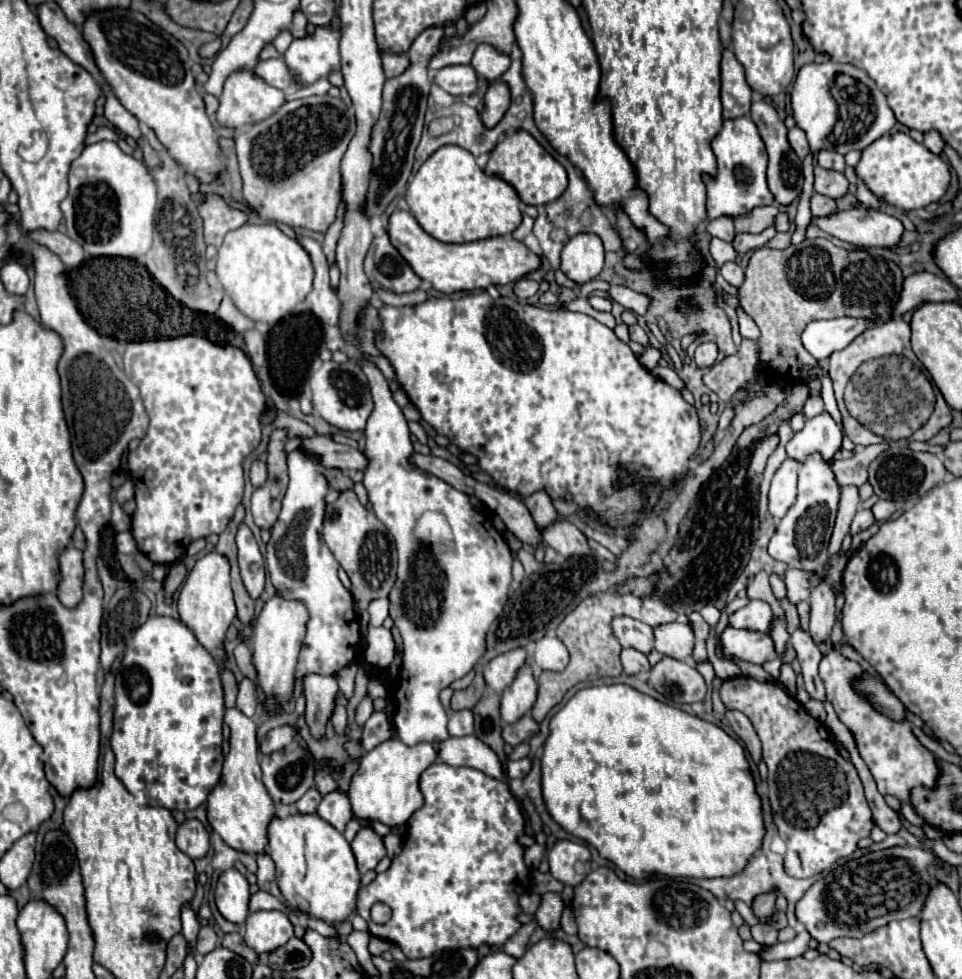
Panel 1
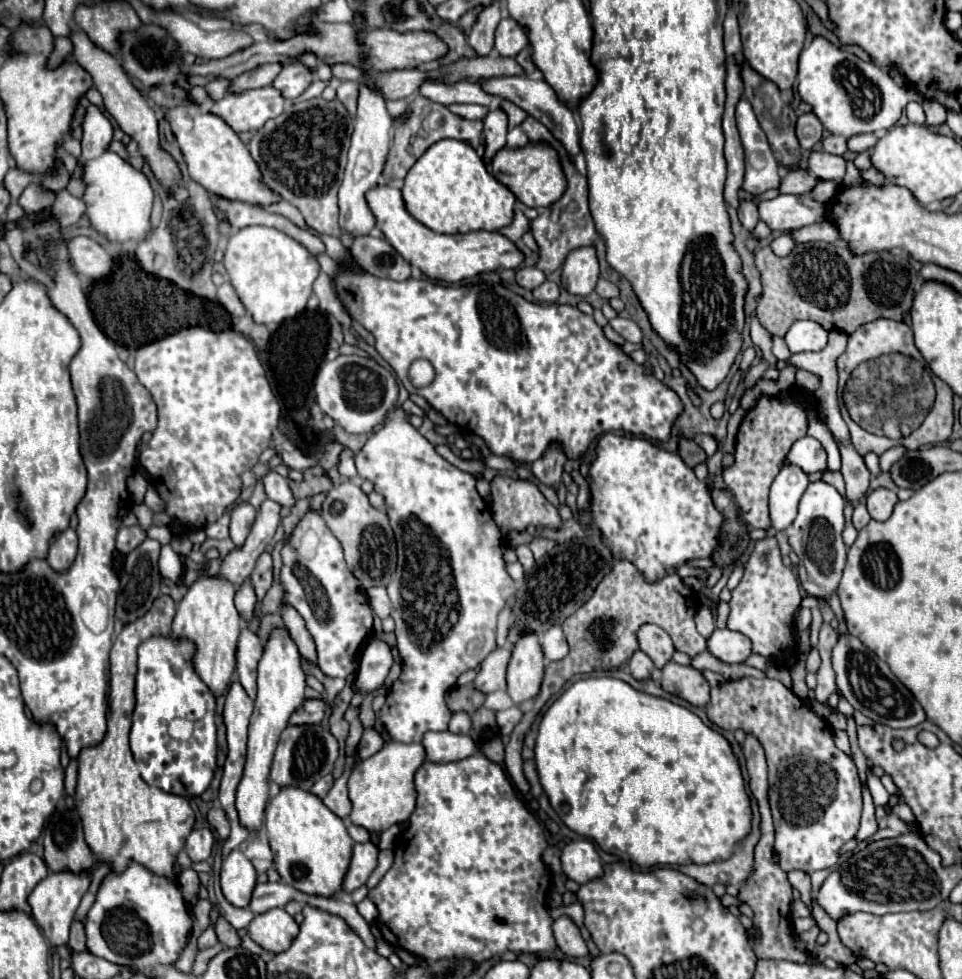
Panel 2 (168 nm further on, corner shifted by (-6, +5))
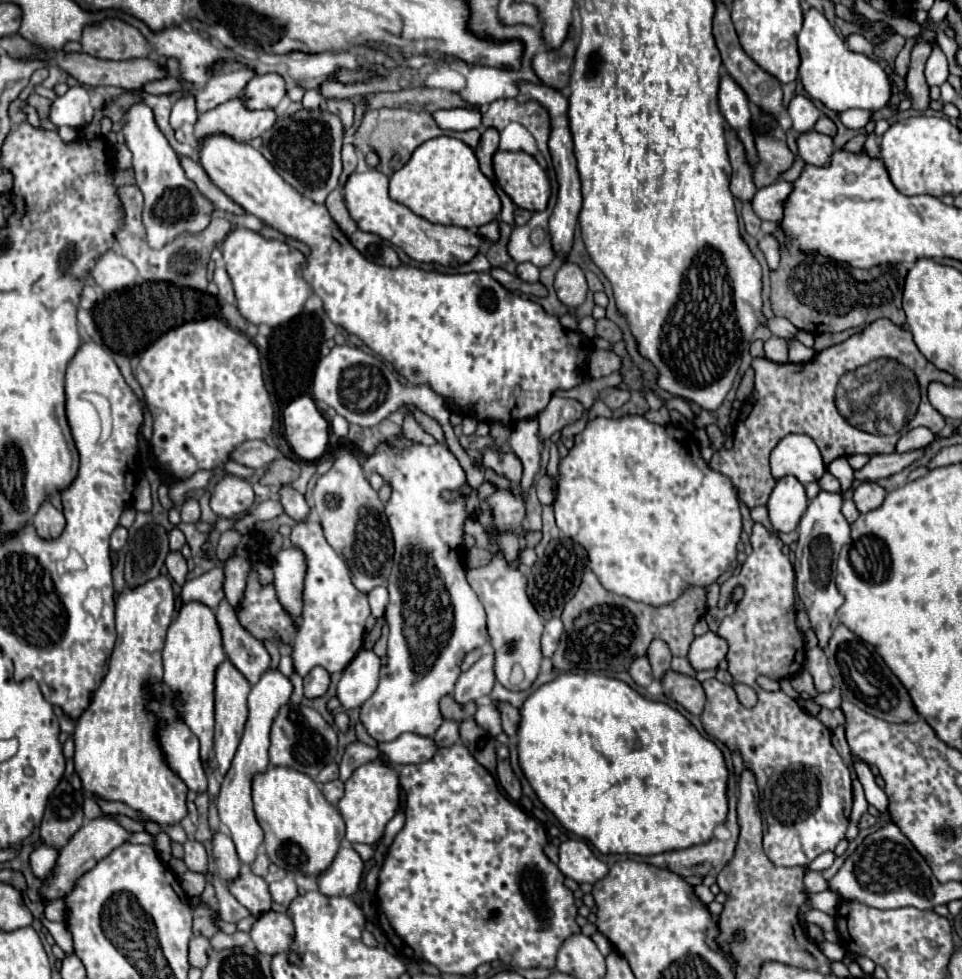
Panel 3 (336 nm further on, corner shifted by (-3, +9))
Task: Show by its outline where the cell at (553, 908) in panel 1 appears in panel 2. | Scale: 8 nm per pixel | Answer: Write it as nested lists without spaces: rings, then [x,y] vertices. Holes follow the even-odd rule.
[[[558,917],[554,921],[554,937],[556,937],[556,945],[558,949],[568,957],[568,959],[580,959],[580,957],[588,957],[588,945],[582,939],[578,927],[570,921],[570,917]]]

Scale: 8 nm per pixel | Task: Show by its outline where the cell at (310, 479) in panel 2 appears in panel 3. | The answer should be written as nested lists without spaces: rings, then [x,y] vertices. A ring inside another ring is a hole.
[[[279,457],[271,467],[269,473],[261,479],[261,483],[265,485],[285,485],[285,483],[293,483],[299,477],[299,463],[289,459],[289,457]]]

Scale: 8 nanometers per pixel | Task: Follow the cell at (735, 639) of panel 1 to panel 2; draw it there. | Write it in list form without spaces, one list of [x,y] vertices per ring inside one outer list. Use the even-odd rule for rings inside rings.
[[[716,629],[706,641],[706,649],[724,663],[742,663],[752,653],[748,637],[730,629]]]

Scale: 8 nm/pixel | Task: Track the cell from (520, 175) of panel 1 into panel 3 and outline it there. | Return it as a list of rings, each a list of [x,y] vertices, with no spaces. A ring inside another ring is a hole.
[[[497,151],[493,171],[501,189],[513,203],[527,211],[543,211],[551,195],[551,183],[537,159],[525,151]]]

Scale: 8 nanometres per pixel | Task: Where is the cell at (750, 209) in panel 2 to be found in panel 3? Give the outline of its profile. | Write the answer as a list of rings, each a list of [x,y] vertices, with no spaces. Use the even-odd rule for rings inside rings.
[[[735,131],[729,133],[729,159],[731,159],[731,167],[733,167],[733,175],[731,175],[731,193],[741,199],[741,203],[749,203],[753,199],[753,195],[757,193],[755,185],[753,185],[753,175],[751,175],[751,167],[747,165],[745,159],[745,149],[741,145],[741,141],[737,139]]]

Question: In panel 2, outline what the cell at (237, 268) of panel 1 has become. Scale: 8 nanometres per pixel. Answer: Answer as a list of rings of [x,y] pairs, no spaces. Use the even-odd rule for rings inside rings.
[[[244,227],[230,235],[224,251],[224,267],[242,305],[258,325],[282,323],[304,311],[312,295],[312,283],[320,273],[316,257],[296,239],[272,227]]]

